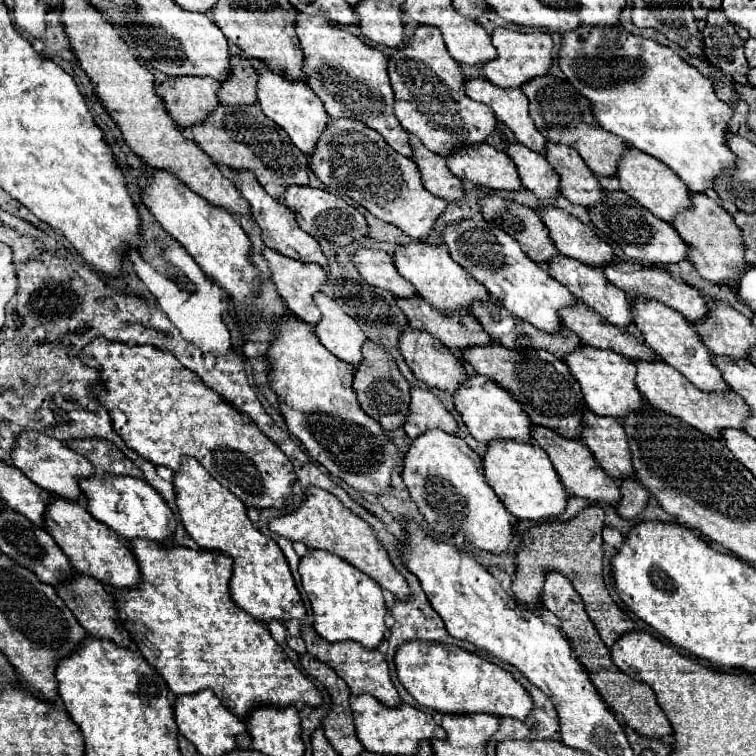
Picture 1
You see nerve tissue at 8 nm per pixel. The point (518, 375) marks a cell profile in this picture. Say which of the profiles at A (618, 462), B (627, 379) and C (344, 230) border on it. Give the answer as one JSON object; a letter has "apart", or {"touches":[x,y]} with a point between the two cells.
{"A":{"touches":[581,424]},"B":{"touches":[577,382]},"C":"apart"}

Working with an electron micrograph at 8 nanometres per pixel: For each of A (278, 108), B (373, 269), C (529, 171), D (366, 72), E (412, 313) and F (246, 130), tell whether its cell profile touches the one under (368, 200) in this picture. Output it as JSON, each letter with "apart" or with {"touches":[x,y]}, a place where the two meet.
{"A":{"touches":[319,135]},"B":"apart","C":"apart","D":{"touches":[375,131]},"E":"apart","F":{"touches":[307,161]}}

